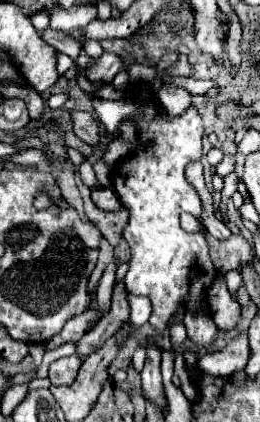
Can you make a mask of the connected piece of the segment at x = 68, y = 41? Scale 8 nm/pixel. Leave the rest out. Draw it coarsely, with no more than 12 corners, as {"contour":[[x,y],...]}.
{"contour":[[41,32],[49,46],[77,60],[81,42],[67,32]]}

